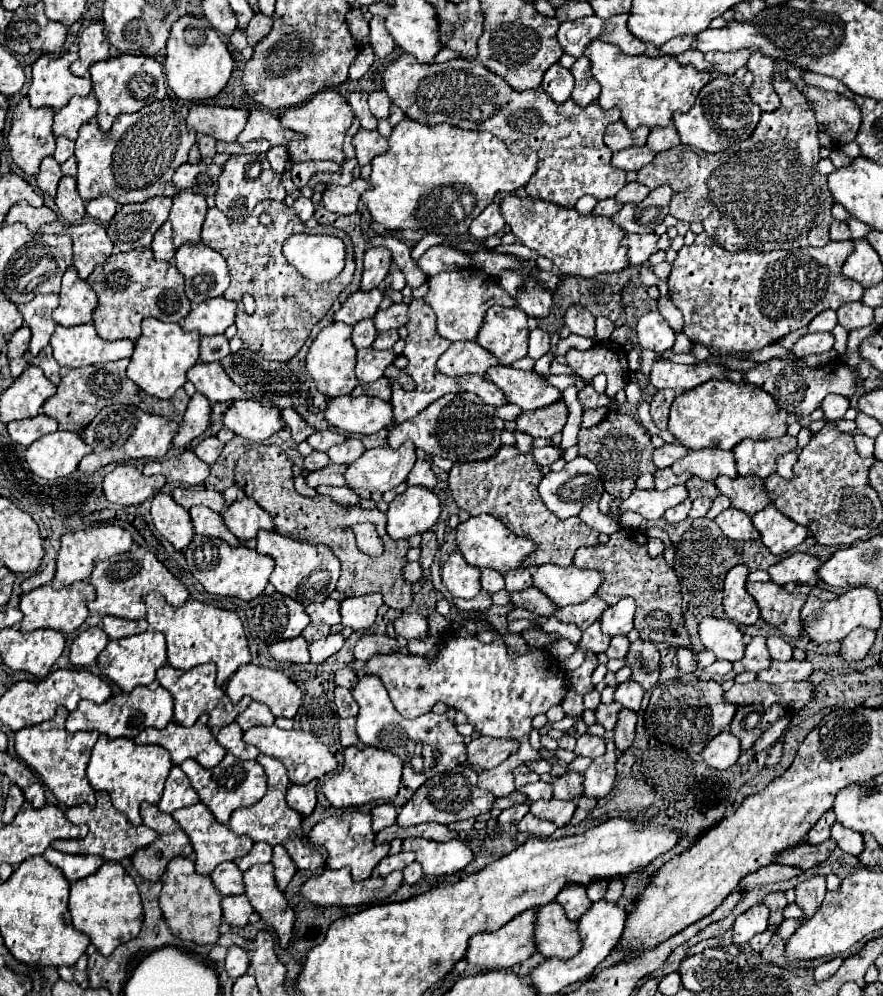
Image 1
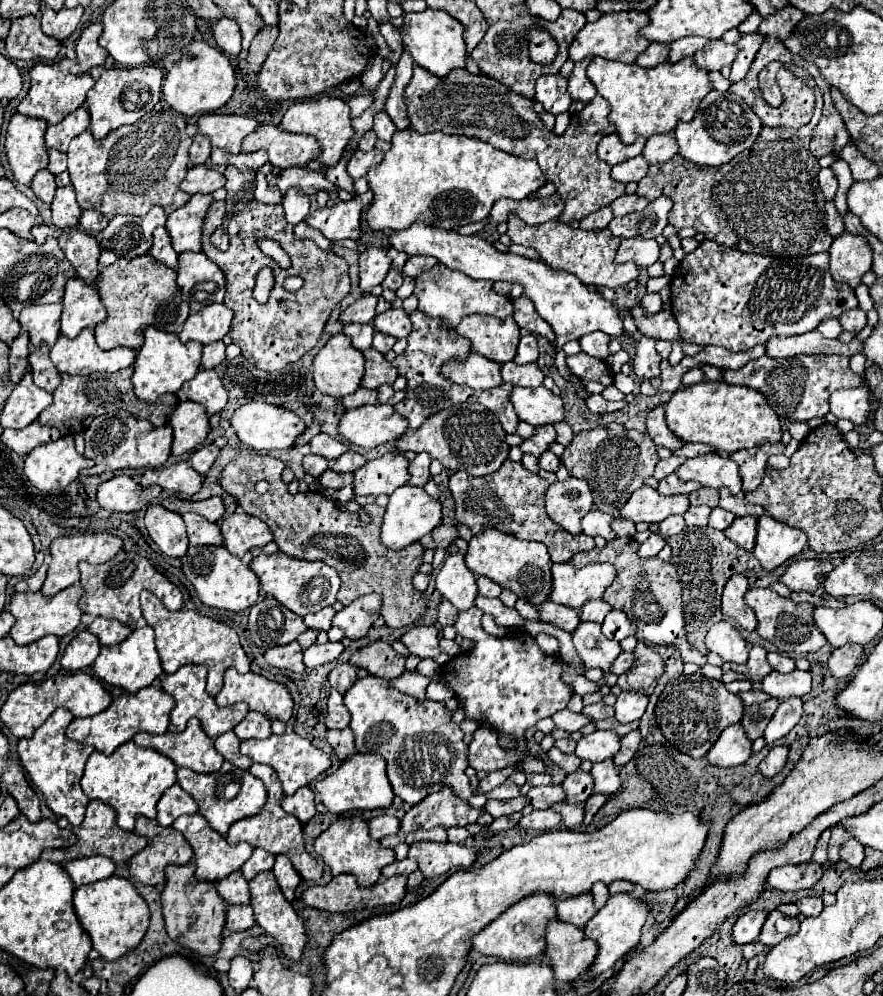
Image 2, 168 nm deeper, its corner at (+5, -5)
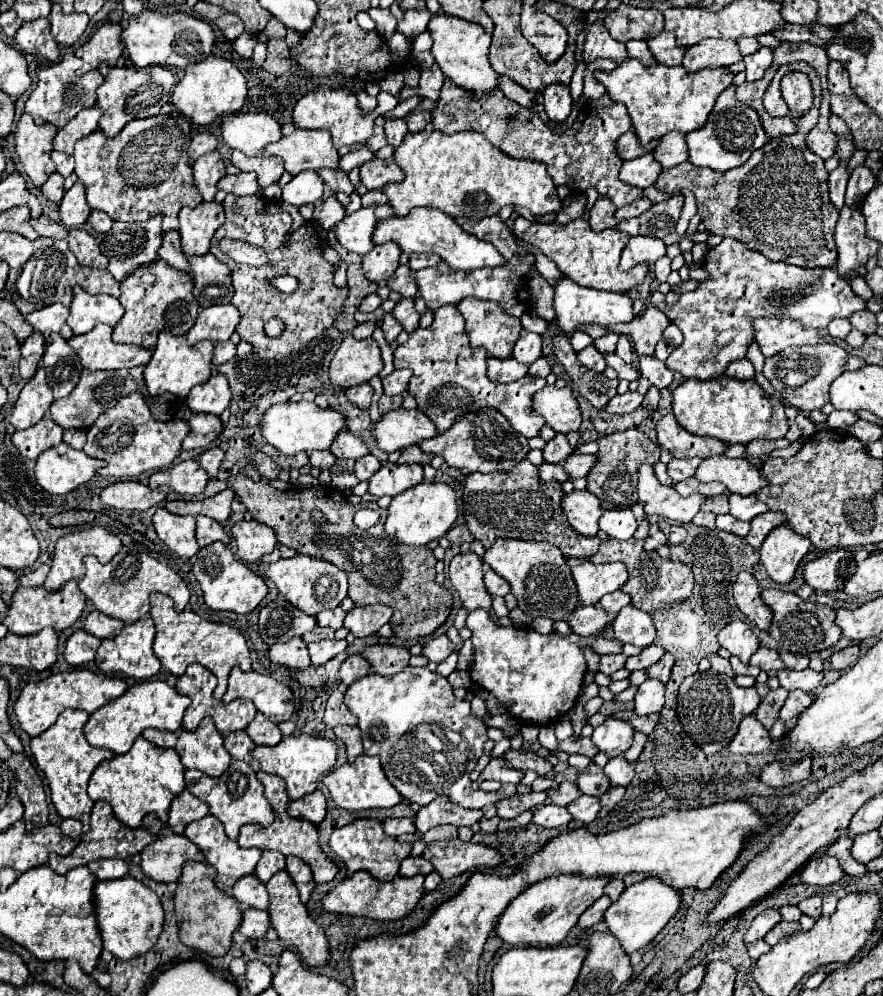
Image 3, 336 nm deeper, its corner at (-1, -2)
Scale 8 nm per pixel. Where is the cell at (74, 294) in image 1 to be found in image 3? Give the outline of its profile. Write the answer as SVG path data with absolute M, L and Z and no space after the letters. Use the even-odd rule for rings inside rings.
M80 285L74 287L68 325L74 333L88 333L98 323L114 327L124 315L124 307L112 295L90 295Z

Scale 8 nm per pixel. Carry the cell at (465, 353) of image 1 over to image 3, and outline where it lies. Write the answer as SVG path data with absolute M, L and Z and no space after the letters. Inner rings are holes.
M488 357L488 379L490 381L510 383L510 381L518 381L526 373L528 373L528 365L522 365L512 357L508 357L504 361L496 359L496 357Z

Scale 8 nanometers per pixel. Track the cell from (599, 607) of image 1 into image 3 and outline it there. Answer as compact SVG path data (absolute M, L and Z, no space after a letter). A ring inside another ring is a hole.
M614 591L614 593L608 593L606 597L600 599L600 605L604 607L604 611L608 613L610 619L614 619L614 615L618 613L618 609L622 609L624 605L630 603L630 597L622 591Z

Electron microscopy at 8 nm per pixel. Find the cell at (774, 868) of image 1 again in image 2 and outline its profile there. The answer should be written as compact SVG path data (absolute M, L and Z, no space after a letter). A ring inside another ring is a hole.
M816 862L808 864L796 864L796 866L780 866L770 872L766 888L776 888L776 890L804 890L812 888L820 878L822 878L824 868Z

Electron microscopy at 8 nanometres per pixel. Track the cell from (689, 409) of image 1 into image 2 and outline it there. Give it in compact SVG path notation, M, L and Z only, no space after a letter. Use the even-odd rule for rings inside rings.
M712 380L676 390L666 404L666 424L684 442L710 444L718 452L726 454L766 442L780 442L782 438L780 418L768 406L764 394L756 392L754 388Z

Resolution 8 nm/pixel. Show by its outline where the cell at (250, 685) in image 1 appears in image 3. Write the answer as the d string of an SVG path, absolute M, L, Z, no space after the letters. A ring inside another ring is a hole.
M234 667L230 673L228 689L226 689L222 701L230 703L238 697L250 699L256 705L256 709L274 723L290 719L296 709L294 695L288 685L278 683L256 671L246 673L240 667Z

